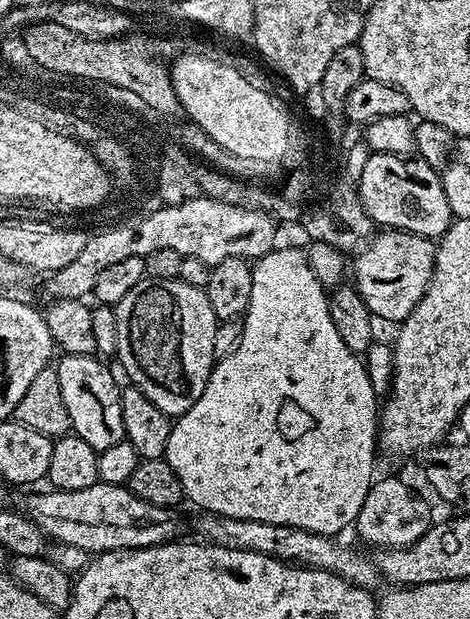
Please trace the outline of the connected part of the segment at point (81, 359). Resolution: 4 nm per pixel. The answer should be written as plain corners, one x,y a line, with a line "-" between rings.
64,355
55,362
58,383
62,383
62,400
66,402
66,411
70,415
71,432
86,439
90,447
98,451
110,451
124,440
122,427
121,386
116,385
112,373
99,356

